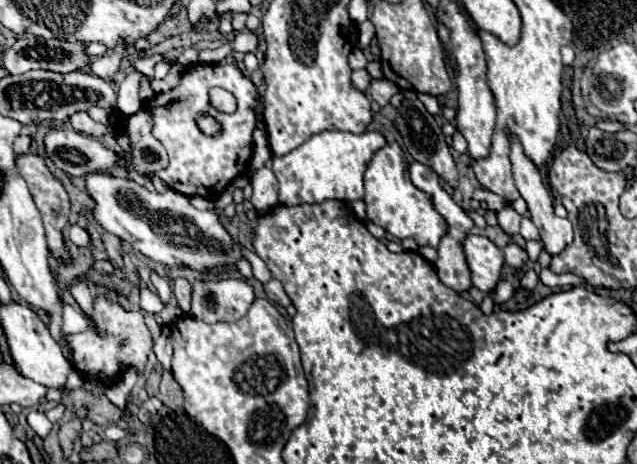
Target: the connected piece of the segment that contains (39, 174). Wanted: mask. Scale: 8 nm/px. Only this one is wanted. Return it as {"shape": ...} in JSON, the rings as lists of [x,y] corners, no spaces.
{"shape":[[[19,156],[17,158],[17,170],[25,178],[33,200],[43,216],[45,224],[45,234],[49,242],[49,250],[65,258],[67,252],[63,248],[63,238],[61,238],[61,228],[67,224],[67,214],[69,214],[69,196],[63,188],[63,184],[49,172],[45,166],[45,160],[41,156]]]}

